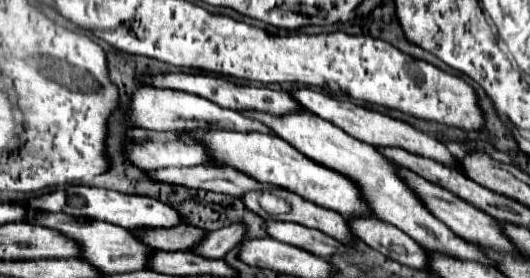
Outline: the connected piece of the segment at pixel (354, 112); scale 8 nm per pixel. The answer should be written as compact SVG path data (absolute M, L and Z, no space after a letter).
M297 88L297 90L289 90L291 98L297 100L305 110L309 110L311 114L323 118L323 120L329 120L331 124L337 124L337 128L341 128L343 132L347 132L349 136L361 140L361 142L367 142L371 146L395 146L395 148L403 148L411 154L417 154L417 156L425 156L425 158L431 158L431 160L437 160L445 166L453 166L453 168L459 168L457 164L457 158L453 158L453 154L435 138L431 138L429 134L423 134L423 132L417 132L413 126L409 126L407 122L403 120L397 120L397 118L391 118L387 114L381 114L377 110L369 110L369 108L363 108L363 106L355 106L353 102L341 102L341 100L335 100L327 94L321 94L321 92L315 92L311 88Z

